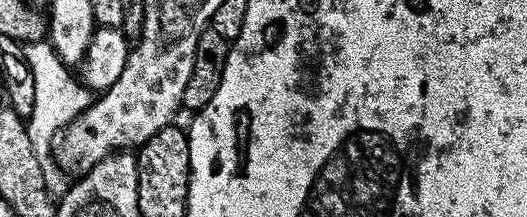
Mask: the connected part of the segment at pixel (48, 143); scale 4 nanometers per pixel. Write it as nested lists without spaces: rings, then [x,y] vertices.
[[[42,40],[39,42],[24,43],[21,47],[22,59],[30,74],[25,78],[32,78],[33,88],[32,111],[26,126],[28,128],[28,140],[35,149],[36,159],[39,161],[43,172],[45,187],[54,197],[61,197],[69,187],[67,176],[63,169],[56,164],[52,155],[52,144],[57,134],[64,129],[65,125],[78,117],[81,111],[81,87],[80,81],[74,80],[71,76],[70,67],[62,61],[51,42]]]

